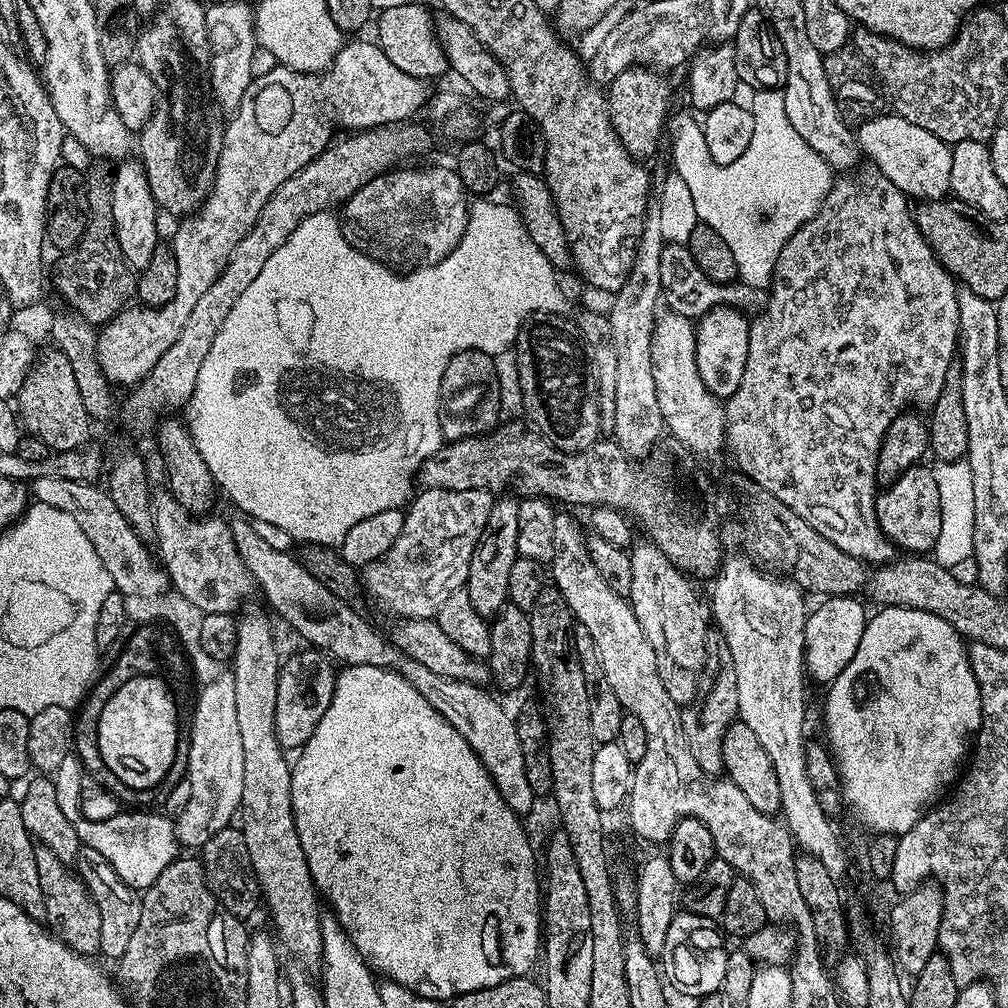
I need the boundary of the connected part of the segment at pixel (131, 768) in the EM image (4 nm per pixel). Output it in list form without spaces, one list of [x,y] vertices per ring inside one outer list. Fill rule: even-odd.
[[[134,674],[120,687],[118,694],[102,706],[102,718],[98,718],[98,750],[101,765],[110,774],[124,776],[128,784],[144,788],[144,784],[156,784],[160,776],[165,776],[178,758],[176,747],[180,744],[180,724],[176,721],[176,700],[172,692],[156,676]]]

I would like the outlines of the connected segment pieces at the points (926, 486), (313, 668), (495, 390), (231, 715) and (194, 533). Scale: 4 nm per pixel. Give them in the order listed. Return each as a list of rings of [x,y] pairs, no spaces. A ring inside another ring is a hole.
[[[926,466],[907,468],[892,484],[877,495],[876,517],[878,526],[897,549],[908,554],[928,554],[938,542],[942,531],[942,502],[938,498],[938,482],[934,482],[932,468]]]
[[[307,651],[298,653],[293,660],[285,659],[280,669],[274,726],[280,747],[285,750],[299,750],[304,747],[314,734],[318,722],[322,722],[322,714],[326,714],[334,698],[338,672],[333,661],[323,651]]]
[[[473,348],[456,352],[442,374],[440,387],[440,428],[445,441],[465,440],[471,436],[483,436],[501,423],[500,376],[496,373],[497,361]]]
[[[225,671],[216,681],[201,687],[201,694],[194,708],[190,730],[190,748],[186,755],[186,778],[190,782],[190,799],[187,809],[180,812],[176,820],[177,841],[198,850],[220,829],[231,825],[231,820],[241,809],[243,777],[245,774],[245,751],[242,734],[239,733],[235,678],[231,671]]]
[[[165,500],[161,506],[159,503],[153,520],[156,524],[155,539],[160,548],[158,556],[169,576],[171,587],[192,602],[197,611],[205,614],[235,613],[244,598],[248,597],[252,590],[255,591],[256,583],[233,542],[231,525],[226,520],[224,522],[220,518],[214,518],[215,516],[198,519],[175,500]]]

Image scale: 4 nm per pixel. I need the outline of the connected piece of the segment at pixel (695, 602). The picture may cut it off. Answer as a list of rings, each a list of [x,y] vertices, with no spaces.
[[[649,542],[638,544],[630,552],[633,570],[627,599],[638,618],[638,626],[642,626],[642,634],[646,634],[650,646],[654,646],[658,674],[662,678],[662,686],[666,686],[666,694],[670,694],[670,698],[678,706],[688,706],[702,692],[700,675],[708,660],[710,616],[706,611],[705,601],[703,604],[699,594],[692,589],[693,581],[679,565],[658,546]]]

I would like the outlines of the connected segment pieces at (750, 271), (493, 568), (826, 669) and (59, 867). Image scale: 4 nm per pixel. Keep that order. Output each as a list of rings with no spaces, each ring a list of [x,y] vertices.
[[[760,90],[755,93],[756,96],[750,101],[753,109],[764,111],[764,116],[768,121],[761,123],[758,128],[758,135],[752,139],[750,145],[743,156],[738,160],[731,162],[718,162],[715,156],[710,154],[710,150],[706,146],[706,138],[704,137],[704,129],[692,116],[684,116],[680,120],[680,125],[676,128],[676,137],[672,140],[672,164],[675,175],[682,178],[682,182],[686,182],[686,187],[690,189],[690,198],[694,198],[694,210],[696,211],[696,219],[699,223],[710,226],[716,230],[718,234],[726,240],[726,245],[733,250],[734,259],[737,262],[737,274],[743,283],[750,285],[752,288],[767,289],[772,282],[772,275],[776,269],[778,262],[778,254],[782,254],[782,246],[786,246],[786,242],[790,242],[790,238],[800,227],[803,226],[810,218],[814,218],[814,214],[818,214],[818,210],[822,206],[822,202],[828,197],[828,191],[831,190],[834,183],[834,169],[828,161],[819,156],[811,146],[806,142],[806,138],[802,138],[802,134],[798,134],[798,130],[794,130],[794,126],[788,121],[788,115],[784,109],[784,93],[780,90]]]
[[[511,495],[503,496],[493,503],[488,528],[484,531],[484,537],[481,538],[480,545],[476,547],[476,553],[470,562],[470,574],[466,585],[466,591],[470,594],[470,606],[474,606],[474,610],[478,610],[478,614],[485,618],[494,618],[503,610],[505,604],[509,603],[510,569],[520,555],[518,550],[520,500]]]
[[[829,596],[819,601],[816,609],[807,613],[804,622],[804,666],[809,677],[812,676],[823,686],[832,681],[850,666],[850,658],[858,654],[858,642],[866,623],[866,611],[856,596]]]
[[[36,844],[34,858],[38,862],[38,883],[42,886],[44,914],[49,921],[52,919],[60,923],[60,939],[75,952],[99,953],[102,942],[102,914],[98,914],[98,906],[92,900],[88,885],[65,860],[58,858],[58,854],[54,854],[54,850],[50,850],[45,844]]]

